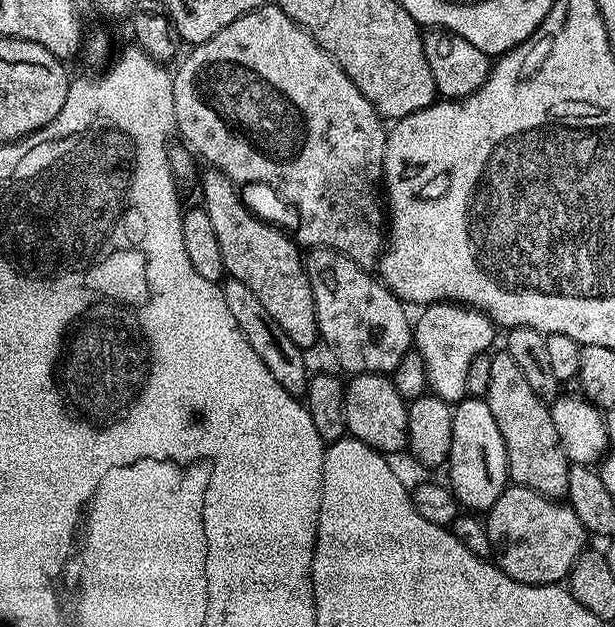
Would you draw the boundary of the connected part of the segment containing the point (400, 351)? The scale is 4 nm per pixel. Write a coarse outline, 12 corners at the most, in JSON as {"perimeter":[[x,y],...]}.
{"perimeter":[[335,250],[305,255],[321,341],[356,374],[412,350],[407,307]]}

